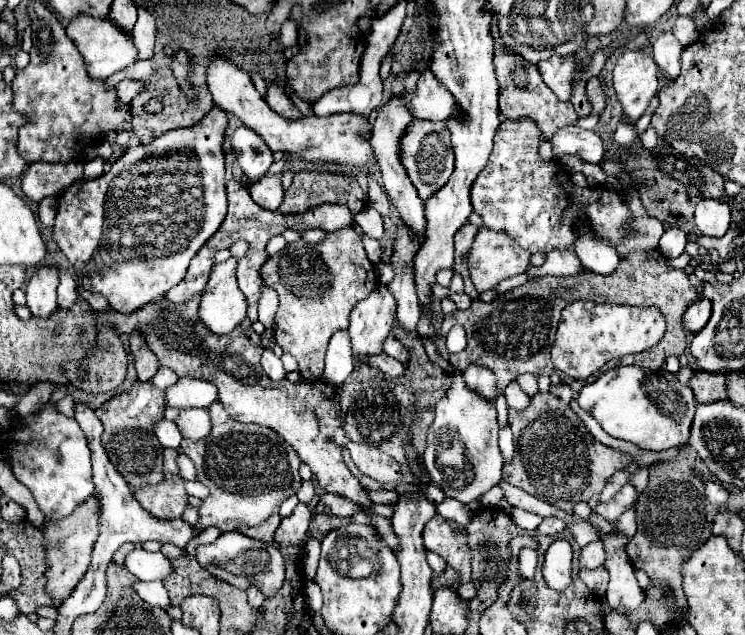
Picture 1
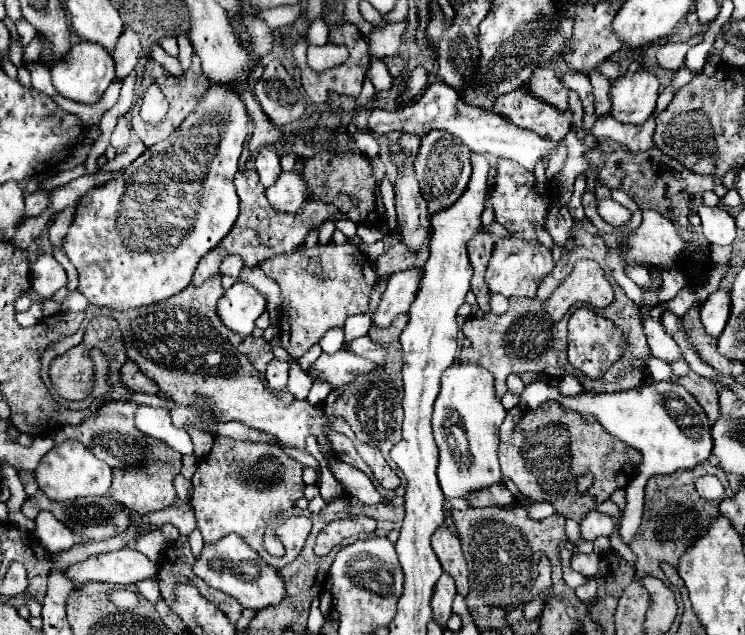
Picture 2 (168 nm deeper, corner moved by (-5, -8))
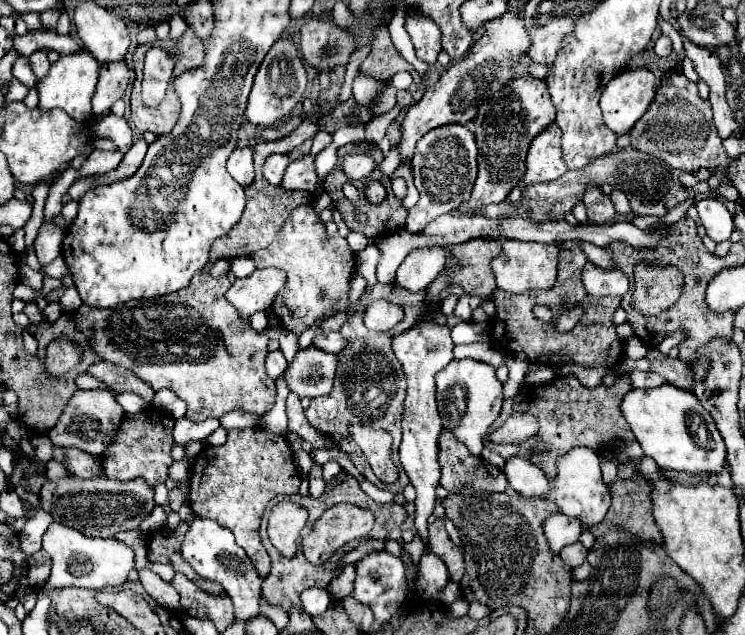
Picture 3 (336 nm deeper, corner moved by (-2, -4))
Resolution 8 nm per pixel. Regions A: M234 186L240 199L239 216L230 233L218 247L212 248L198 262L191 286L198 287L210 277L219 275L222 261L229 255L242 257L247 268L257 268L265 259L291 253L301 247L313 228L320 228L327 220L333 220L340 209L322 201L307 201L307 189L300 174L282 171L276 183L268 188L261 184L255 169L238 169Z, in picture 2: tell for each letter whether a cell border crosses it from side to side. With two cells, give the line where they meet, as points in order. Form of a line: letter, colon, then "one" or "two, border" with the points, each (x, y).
A: two, border (267, 188), (264, 191), (265, 197), (273, 209), (292, 212), (306, 200)

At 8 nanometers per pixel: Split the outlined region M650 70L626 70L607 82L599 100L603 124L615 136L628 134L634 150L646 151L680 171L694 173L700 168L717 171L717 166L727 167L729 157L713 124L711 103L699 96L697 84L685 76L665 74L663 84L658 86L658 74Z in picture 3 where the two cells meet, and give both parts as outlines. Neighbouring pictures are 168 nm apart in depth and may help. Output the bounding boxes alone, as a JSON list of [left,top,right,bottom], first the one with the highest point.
[[599,67,658,136],[628,74,729,173]]

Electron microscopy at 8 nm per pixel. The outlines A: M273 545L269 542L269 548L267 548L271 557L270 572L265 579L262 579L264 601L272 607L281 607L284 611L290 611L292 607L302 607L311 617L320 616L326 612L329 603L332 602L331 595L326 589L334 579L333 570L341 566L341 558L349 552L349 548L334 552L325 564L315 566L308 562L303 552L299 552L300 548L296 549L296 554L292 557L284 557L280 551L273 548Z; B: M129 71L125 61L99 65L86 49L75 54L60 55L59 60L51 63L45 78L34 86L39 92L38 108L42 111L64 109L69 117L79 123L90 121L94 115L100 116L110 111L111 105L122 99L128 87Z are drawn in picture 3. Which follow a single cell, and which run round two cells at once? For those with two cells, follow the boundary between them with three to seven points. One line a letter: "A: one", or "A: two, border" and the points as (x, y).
A: two, border (325, 589), (315, 586), (308, 587), (299, 596), (302, 606)
B: two, border (100, 65), (91, 98), (91, 108), (94, 114)

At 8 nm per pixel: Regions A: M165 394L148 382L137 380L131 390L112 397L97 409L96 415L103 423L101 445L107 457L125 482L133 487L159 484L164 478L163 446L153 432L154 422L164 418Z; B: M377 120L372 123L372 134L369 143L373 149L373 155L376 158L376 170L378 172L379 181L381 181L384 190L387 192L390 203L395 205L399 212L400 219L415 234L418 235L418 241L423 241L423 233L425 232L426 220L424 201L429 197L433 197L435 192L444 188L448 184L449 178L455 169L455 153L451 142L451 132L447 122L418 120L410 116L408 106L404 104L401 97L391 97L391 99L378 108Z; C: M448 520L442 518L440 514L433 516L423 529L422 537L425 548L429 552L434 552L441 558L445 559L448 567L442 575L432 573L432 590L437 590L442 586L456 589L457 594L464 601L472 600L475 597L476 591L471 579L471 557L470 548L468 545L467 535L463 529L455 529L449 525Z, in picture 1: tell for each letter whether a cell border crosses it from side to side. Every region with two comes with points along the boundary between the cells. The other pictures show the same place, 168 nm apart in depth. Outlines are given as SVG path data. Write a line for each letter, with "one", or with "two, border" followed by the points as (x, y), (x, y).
A: one
B: two, border (414, 119), (399, 140), (400, 161), (404, 165), (412, 186), (423, 201)
C: two, border (448, 567), (451, 567), (457, 573), (459, 583), (456, 588)

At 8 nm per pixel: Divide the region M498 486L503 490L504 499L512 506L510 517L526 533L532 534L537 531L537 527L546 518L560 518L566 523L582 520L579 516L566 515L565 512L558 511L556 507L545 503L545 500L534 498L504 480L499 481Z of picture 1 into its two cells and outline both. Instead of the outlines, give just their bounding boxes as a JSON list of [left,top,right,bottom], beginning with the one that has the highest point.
[[498,480,582,523],[510,507,544,534]]

